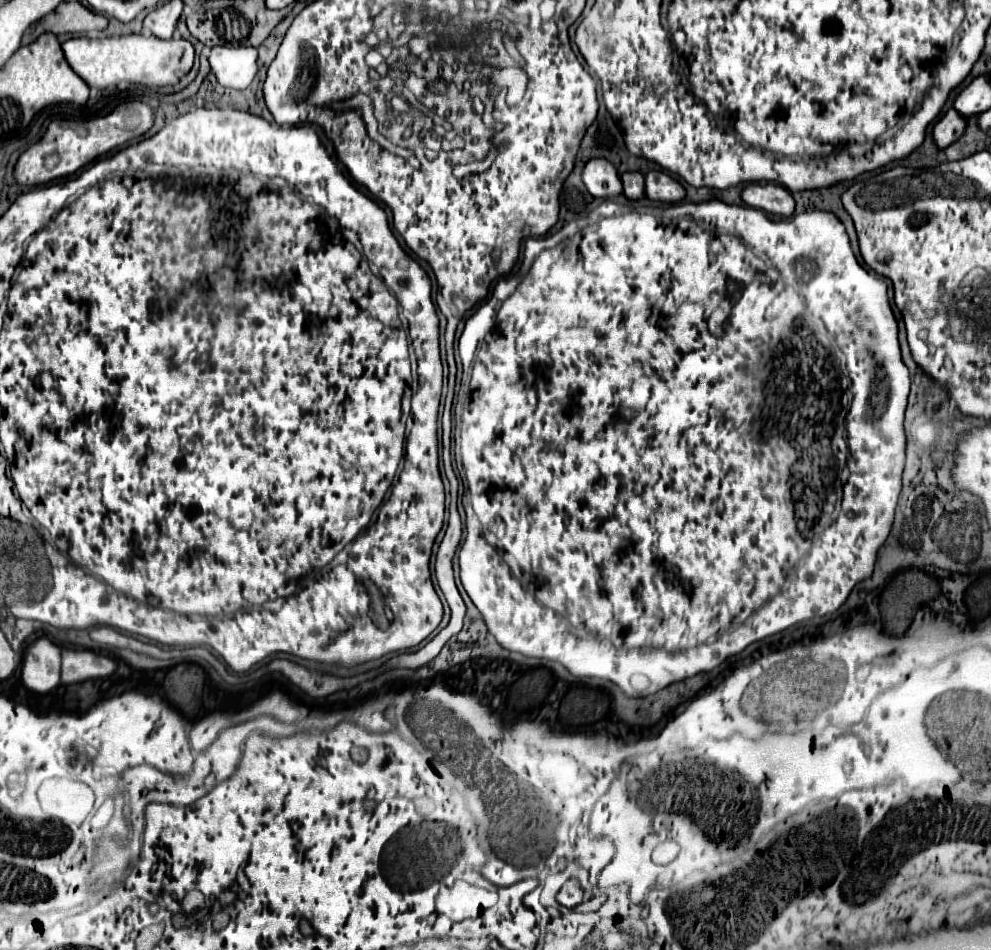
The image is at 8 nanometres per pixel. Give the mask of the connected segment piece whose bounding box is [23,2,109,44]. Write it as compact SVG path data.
M61 2L53 14L45 16L41 22L35 22L23 36L23 44L31 44L43 32L53 34L83 34L89 30L105 30L109 20L101 14L91 12L79 2Z

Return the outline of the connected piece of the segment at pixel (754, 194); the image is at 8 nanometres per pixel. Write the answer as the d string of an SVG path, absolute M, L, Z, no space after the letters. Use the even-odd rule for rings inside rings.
M751 182L741 192L741 200L757 210L777 214L777 216L791 216L795 210L793 196L779 184L773 182Z

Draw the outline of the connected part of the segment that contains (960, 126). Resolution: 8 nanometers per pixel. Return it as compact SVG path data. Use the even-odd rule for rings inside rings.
M951 108L947 114L933 126L933 142L939 150L953 144L965 130L965 120Z

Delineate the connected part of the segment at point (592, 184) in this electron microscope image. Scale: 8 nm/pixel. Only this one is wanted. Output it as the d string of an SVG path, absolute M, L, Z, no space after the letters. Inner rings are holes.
M595 158L585 164L583 184L595 198L613 198L623 192L615 166L603 158Z

